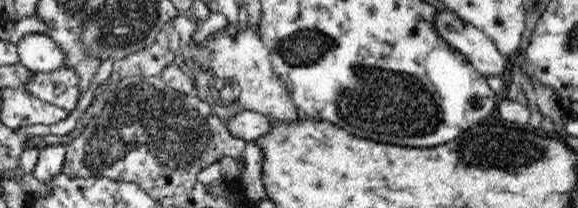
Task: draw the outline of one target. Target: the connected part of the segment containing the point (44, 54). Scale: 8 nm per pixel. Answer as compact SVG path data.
M31 33L17 42L20 63L33 73L64 70L69 68L67 53L51 36Z

